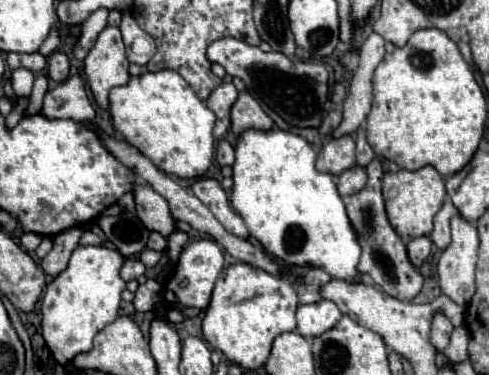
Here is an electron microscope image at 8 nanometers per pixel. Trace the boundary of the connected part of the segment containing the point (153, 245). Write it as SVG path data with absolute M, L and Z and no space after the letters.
M151 231L151 235L149 235L149 241L147 241L147 249L161 251L161 249L165 249L165 247L167 247L167 239L165 239L161 233L157 233L157 231Z

